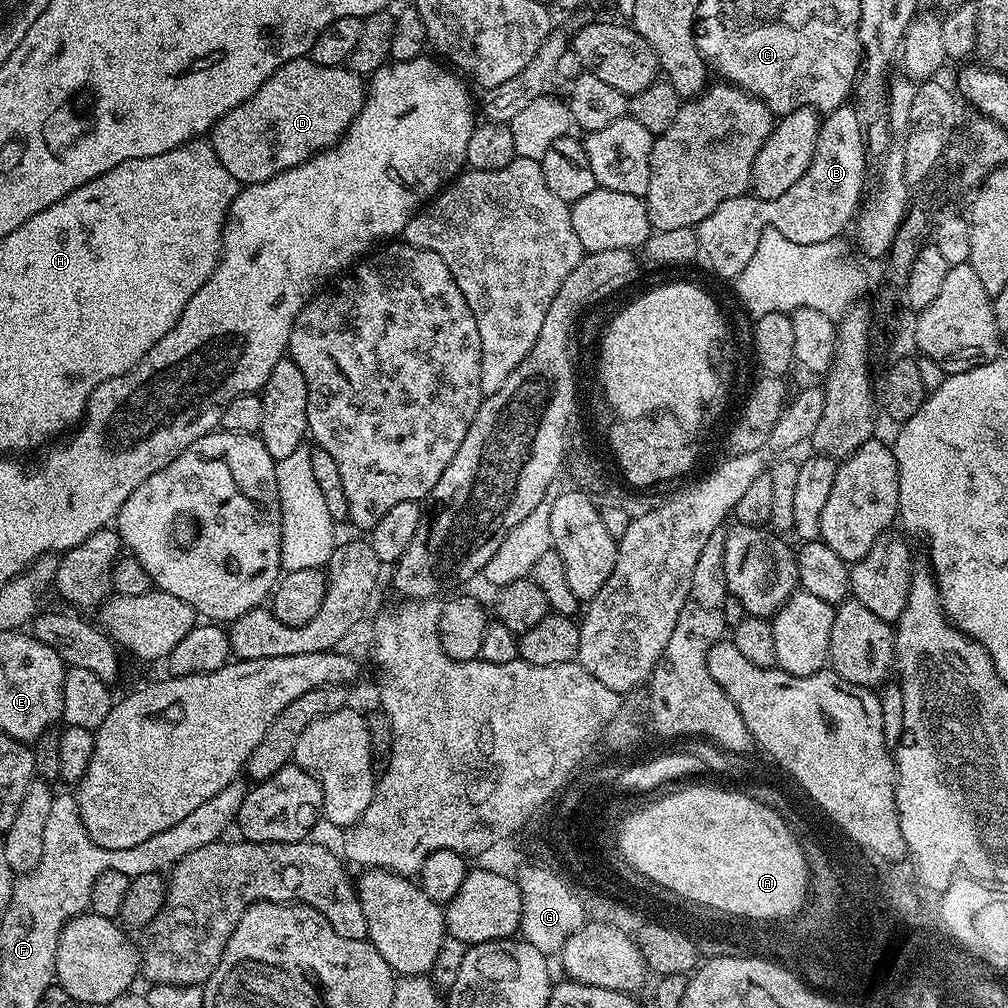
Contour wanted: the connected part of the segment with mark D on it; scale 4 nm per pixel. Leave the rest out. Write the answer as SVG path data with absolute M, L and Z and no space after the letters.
M300 56L297 60L286 62L260 89L242 106L234 106L219 122L213 126L210 133L210 143L214 154L218 154L218 162L230 170L237 185L264 184L270 178L306 162L312 156L339 144L344 131L354 122L358 110L362 110L366 95L366 80L356 72L351 72L346 66L318 66L308 56Z

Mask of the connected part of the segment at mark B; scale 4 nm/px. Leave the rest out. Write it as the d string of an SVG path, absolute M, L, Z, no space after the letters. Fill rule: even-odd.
M845 104L835 108L832 112L827 113L821 121L819 136L815 142L814 157L812 157L806 173L802 174L798 182L794 182L794 186L790 186L789 190L774 199L758 199L755 195L748 194L748 224L752 224L752 228L760 228L763 232L768 227L775 228L790 242L803 245L837 239L841 235L840 231L847 225L848 227L851 225L859 211L866 190L866 184L864 188L866 158L868 159L868 151L864 141L863 124L860 123L855 107ZM811 214L814 216L812 230L810 230L809 218Z

